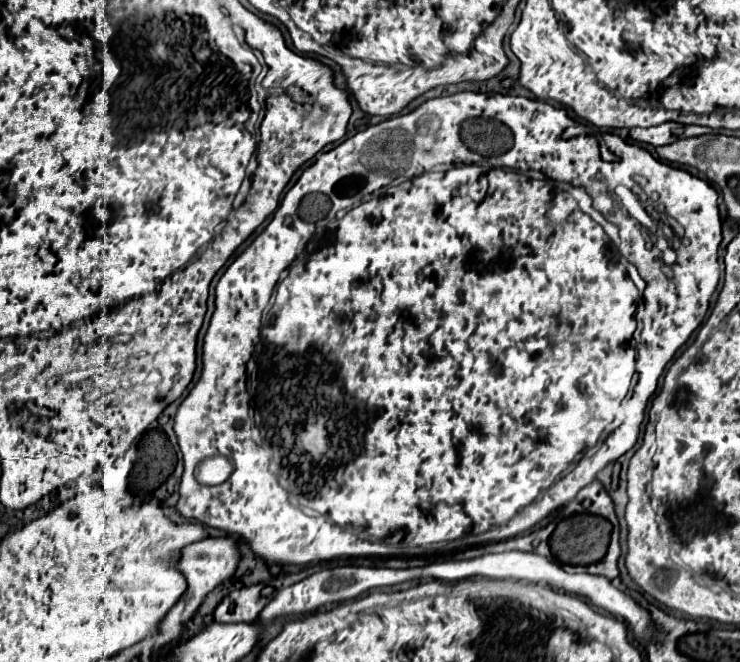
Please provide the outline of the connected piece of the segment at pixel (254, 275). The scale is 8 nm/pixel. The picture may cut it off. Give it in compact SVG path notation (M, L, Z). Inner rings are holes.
M456 93L456 95L446 95L446 97L428 99L428 101L422 103L418 109L414 109L414 111L410 111L410 113L406 113L406 115L398 115L398 117L386 119L386 121L382 121L382 123L378 123L378 125L370 125L368 129L364 129L364 131L356 133L354 137L346 139L344 143L340 143L340 145L334 147L332 151L320 155L320 157L300 175L300 179L296 181L296 185L284 195L280 207L276 209L272 221L268 223L268 227L254 239L254 243L252 243L248 249L244 249L244 251L234 259L234 263L226 269L226 273L220 277L220 281L218 281L218 285L216 285L216 311L214 311L214 315L212 315L208 333L206 333L206 337L204 337L204 355L202 355L204 369L202 369L202 377L200 377L200 381L192 387L192 391L188 393L188 397L180 403L178 413L176 413L176 419L174 419L174 431L176 431L176 437L178 437L180 451L182 451L182 455L184 455L184 473L182 473L180 485L178 485L178 495L180 495L180 497L178 497L178 503L176 503L176 511L178 511L184 519L200 521L202 525L220 529L220 531L224 531L224 533L228 533L228 535L240 535L240 537L250 545L250 549L252 549L258 557L262 557L262 559L266 559L266 561L276 561L276 563L296 563L296 565L304 565L304 563L328 561L328 559L336 559L336 557L370 557L370 555L400 557L400 555L404 555L402 549L412 549L412 551L416 551L416 555L425 558L430 557L430 555L436 556L437 551L439 554L444 555L444 551L446 553L457 552L460 549L464 550L468 547L487 545L487 541L487 543L502 541L510 539L514 537L514 535L526 533L530 527L534 527L536 523L546 518L546 515L553 513L554 509L562 508L566 503L570 503L570 499L572 499L582 487L586 487L588 483L592 483L592 481L596 479L596 473L598 473L600 469L604 469L604 465L614 463L620 455L624 455L628 449L632 449L634 443L636 443L636 439L638 439L638 431L640 431L640 423L642 423L642 419L644 419L646 403L648 403L648 399L654 395L656 385L658 385L658 379L660 379L664 367L666 367L668 361L676 355L676 351L688 341L688 337L700 327L700 323L702 323L704 317L706 317L706 311L708 311L712 293L716 291L716 285L718 285L718 279L720 279L718 247L720 247L720 241L722 241L720 215L718 215L718 193L716 193L704 179L698 179L698 177L690 175L690 173L684 171L684 169L676 169L676 167L670 167L670 165L666 165L666 163L660 163L660 161L656 161L646 149L642 149L642 147L638 147L638 145L628 145L628 143L622 141L618 135L610 135L610 133L604 135L604 143L606 143L608 151L614 151L616 159L610 161L610 163L606 163L606 161L602 161L602 155L600 155L600 143L598 143L596 139L590 139L590 135L580 135L578 139L568 139L568 141L560 139L562 131L564 131L566 127L570 127L570 125L574 125L574 121L568 117L566 109L564 109L564 107L554 107L554 105L550 105L550 103L546 103L546 101L526 99L526 97L514 97L514 95L500 95L500 93L496 93L496 95L490 95L490 93ZM440 163L488 163L488 165L496 165L496 167L462 165L462 167L452 167L452 169L448 169L448 171L444 171L444 173L434 173L434 171L430 171L434 165L440 165ZM528 169L542 171L546 177L550 177L550 179L554 179L554 181L570 183L570 185L574 185L574 187L584 187L586 193L588 193L590 197L598 197L598 199L600 199L600 201L594 201L594 209L600 211L600 213L604 215L606 221L610 221L610 223L614 223L614 225L620 227L620 239L622 239L620 253L622 253L634 267L638 267L640 277L646 281L646 289L644 289L644 307L646 307L646 309L644 309L644 317L642 317L642 341L640 341L640 345L638 345L638 355L636 355L636 359L635 349L630 346L630 341L632 341L632 333L636 331L636 303L638 303L640 295L638 295L638 289L634 287L632 279L628 277L626 267L620 263L620 253L618 253L618 249L610 243L610 239L608 239L608 235L604 233L604 229L602 229L596 221L592 221L590 215L586 215L586 213L582 213L582 211L578 209L578 203L572 199L570 193L556 189L556 187L554 187L552 183L548 183L548 181L536 181L536 179L526 177L524 173L528 172ZM400 175L404 175L404 181L402 181L402 183L390 185L390 187L386 187L380 195L376 195L374 199L362 203L362 199L366 199L366 195L372 195L374 191L378 191L380 187L388 185L390 181L394 181L394 179L400 177ZM636 177L646 177L648 183L652 183L652 191L656 191L656 193L660 195L660 201L664 201L664 205L668 207L668 215L672 215L672 217L684 227L686 237L690 239L690 245L688 245L688 247L680 247L680 249L676 251L678 259L676 259L676 263L672 265L672 269L674 269L674 277L672 277L672 279L668 279L668 277L660 271L660 261L656 261L656 259L648 253L648 249L644 247L644 237L642 237L642 233L640 233L636 221L630 219L630 217L626 217L626 215L622 213L622 207L620 207L620 203L618 203L618 199L616 199L616 195L614 195L614 187L616 187L616 185L620 185L620 183L622 183L622 185L634 185L634 183L636 183ZM338 207L352 207L352 209L346 211L346 213L344 213L344 211L338 213L334 219L326 219L326 223L318 223L318 227L316 227L312 221L302 219L302 217L318 217L318 213L316 213L316 215L314 215L314 213L308 213L310 209L312 209L312 211L324 211L324 213L320 213L320 215L326 217L332 209L338 211ZM302 247L306 247L304 253L302 253L302 261L300 261L300 263L294 263L294 265L288 269L288 277L282 279L280 285L278 285L278 289L276 289L276 301L274 301L274 307L272 307L274 319L272 319L272 325L270 325L270 327L264 327L264 331L262 331L262 339L260 339L260 345L258 345L258 349L256 349L256 359L254 359L254 363L250 363L248 379L246 379L246 363L248 363L248 359L252 357L254 345L258 343L258 335L260 335L260 329L262 329L262 311L266 309L268 299L270 299L276 288L278 277L280 277L280 271L286 269L286 267L294 261L294 255L298 255L298 251L302 251ZM635 366L636 371L638 371L638 383L636 383L636 387L634 387L632 397L630 397L628 403L626 403L626 409L624 409L622 413L618 412L618 414L616 414L616 409L620 407L622 399L626 397L626 393L628 393L628 389L630 389L631 379L635 373ZM250 405L254 407L254 419L256 419L256 421L254 421L250 413L248 413L248 411L250 411ZM284 419L310 419L310 425L314 425L314 433L308 433L306 437L300 437L300 425L296 425L296 421L284 421ZM255 428L258 429L258 439L252 439L252 432L255 431ZM212 455L230 457L230 459L234 461L234 471L232 471L230 479L226 479L224 483L220 483L220 485L216 485L216 487L204 487L204 485L200 485L200 483L194 479L194 469L196 469L196 465L198 465L202 459L212 457ZM290 481L294 481L294 485L296 485L298 491L300 491L300 499L302 499L300 503L308 503L308 501L314 499L314 509L309 507L300 508L298 500L291 500L289 492Z

